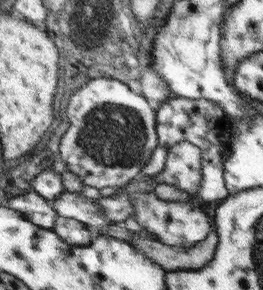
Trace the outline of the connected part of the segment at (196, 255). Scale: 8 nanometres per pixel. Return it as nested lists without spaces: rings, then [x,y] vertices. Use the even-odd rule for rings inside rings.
[[[213,231],[206,240],[200,241],[194,247],[171,247],[149,233],[139,232],[129,242],[168,272],[172,272],[204,268],[213,259],[219,240],[218,233]]]

